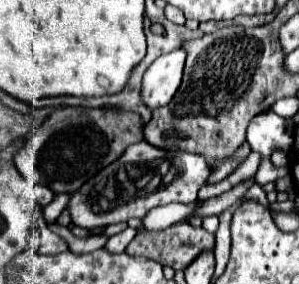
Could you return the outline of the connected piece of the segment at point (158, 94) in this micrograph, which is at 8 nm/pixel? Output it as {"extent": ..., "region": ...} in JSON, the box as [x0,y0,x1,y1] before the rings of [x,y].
{"extent":[141,49,185,109],"region":[[[175,49],[167,55],[157,57],[145,71],[141,85],[141,101],[149,109],[169,105],[169,101],[173,99],[173,95],[181,85],[183,63],[185,63],[185,51]]]}

